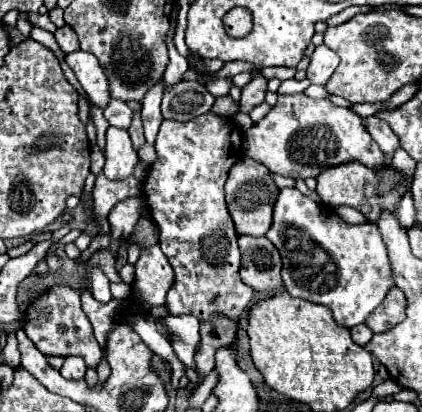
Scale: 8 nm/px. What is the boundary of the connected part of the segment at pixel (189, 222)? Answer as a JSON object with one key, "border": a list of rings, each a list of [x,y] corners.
{"border":[[[213,111],[199,115],[191,121],[173,121],[163,119],[157,141],[155,141],[157,159],[149,167],[149,175],[143,183],[143,197],[149,205],[151,219],[159,227],[159,245],[165,257],[169,259],[175,271],[175,285],[167,293],[167,307],[171,315],[193,313],[201,321],[211,319],[217,313],[225,313],[229,319],[239,319],[253,299],[253,289],[249,289],[239,279],[239,247],[237,233],[233,227],[233,219],[225,205],[223,185],[227,181],[227,173],[231,165],[241,155],[241,129],[233,125],[233,119],[221,117]]]}

